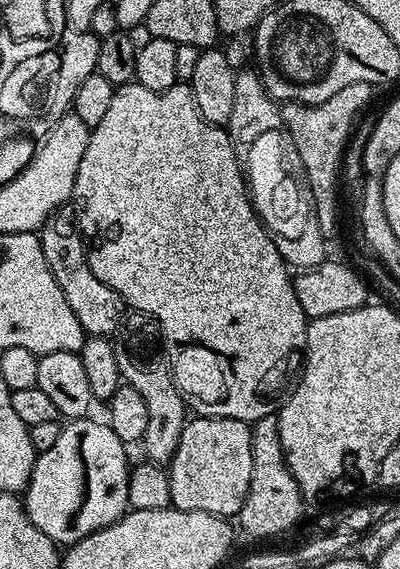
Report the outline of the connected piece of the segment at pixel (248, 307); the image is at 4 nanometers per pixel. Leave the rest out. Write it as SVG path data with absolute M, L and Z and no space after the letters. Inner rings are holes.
M135 81L121 83L116 87L114 97L110 97L108 112L102 116L102 121L98 121L96 127L89 130L86 153L82 153L78 177L74 177L70 207L73 207L71 210L83 238L90 241L88 264L94 277L98 277L102 285L114 289L114 293L123 297L125 304L133 312L155 319L160 327L160 338L164 345L164 354L168 356L172 379L180 394L191 400L191 410L193 407L197 416L255 421L279 412L300 381L306 358L310 320L302 305L298 305L293 276L288 276L289 264L278 253L275 238L261 223L260 216L252 205L246 186L246 175L236 160L232 139L223 126L207 123L198 113L191 86L187 82L177 82L175 87L165 91L151 91Z

